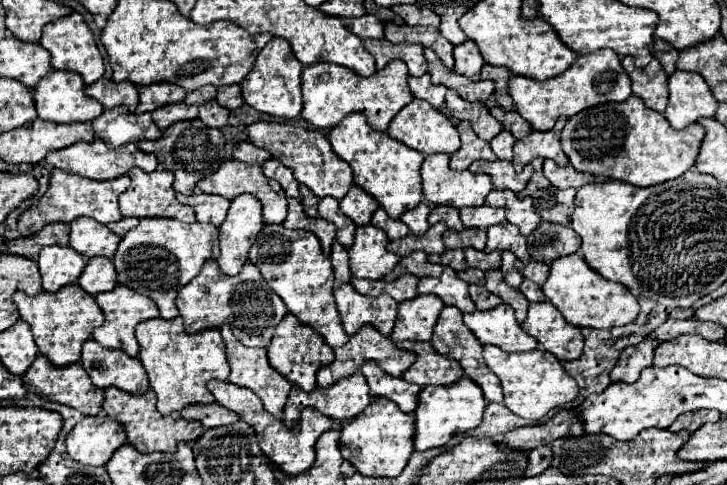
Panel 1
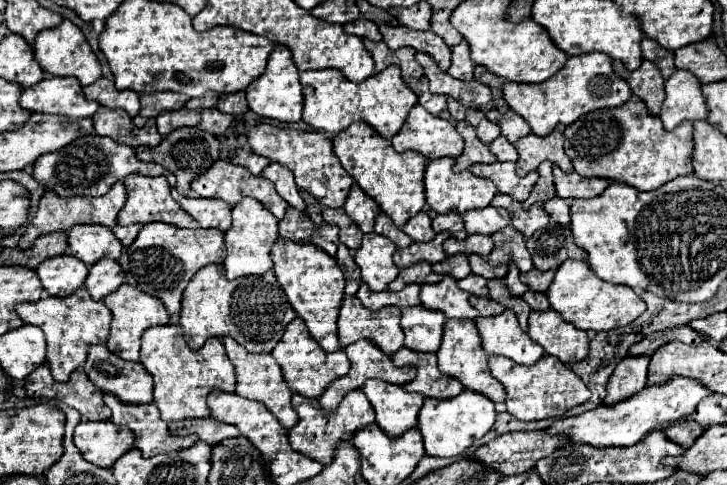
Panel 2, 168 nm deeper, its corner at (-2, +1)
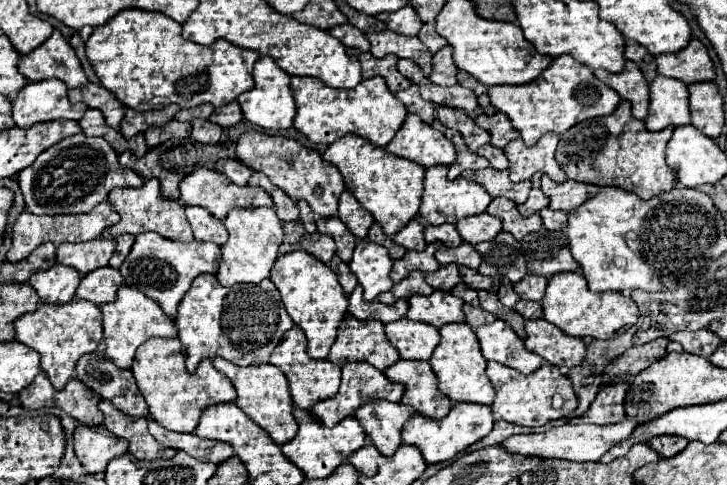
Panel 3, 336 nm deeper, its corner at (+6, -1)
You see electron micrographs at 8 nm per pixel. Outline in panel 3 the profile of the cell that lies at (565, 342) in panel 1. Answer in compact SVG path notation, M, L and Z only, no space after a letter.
M545 319L525 321L525 347L555 367L575 367L585 359L585 343L579 337L565 335Z

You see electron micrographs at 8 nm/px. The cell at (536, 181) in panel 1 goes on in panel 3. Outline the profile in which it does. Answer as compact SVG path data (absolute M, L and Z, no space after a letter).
M537 173L537 175L533 175L533 189L531 189L531 195L529 195L529 199L523 203L523 205L519 205L519 213L523 215L523 217L529 217L529 215L533 215L533 213L539 213L541 209L545 209L547 207L547 203L549 203L549 199L543 195L543 191L541 191L541 175Z

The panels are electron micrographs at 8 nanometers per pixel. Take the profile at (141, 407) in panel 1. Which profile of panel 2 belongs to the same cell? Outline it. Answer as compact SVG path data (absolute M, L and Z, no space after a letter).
M105 393L105 403L113 413L111 421L115 425L129 427L135 433L135 447L143 457L187 449L197 443L197 437L177 437L169 433L169 427L159 417L159 409L155 403L123 403L109 393Z

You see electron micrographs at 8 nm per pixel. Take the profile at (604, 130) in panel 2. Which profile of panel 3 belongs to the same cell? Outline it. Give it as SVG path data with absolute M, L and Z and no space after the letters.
M621 100L607 117L587 119L561 135L555 159L573 181L593 185L615 185L641 199L653 199L677 185L675 171L665 163L665 147L671 139L673 127L649 133L643 121L631 115L629 102Z

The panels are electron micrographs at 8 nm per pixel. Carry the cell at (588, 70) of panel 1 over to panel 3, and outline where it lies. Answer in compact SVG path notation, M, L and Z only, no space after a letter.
M559 55L551 61L547 71L523 85L493 85L489 89L489 101L495 109L503 111L513 127L521 133L525 145L535 145L545 133L565 133L569 127L593 119L611 115L619 103L619 97L611 87L601 83L587 65L577 63L569 55Z

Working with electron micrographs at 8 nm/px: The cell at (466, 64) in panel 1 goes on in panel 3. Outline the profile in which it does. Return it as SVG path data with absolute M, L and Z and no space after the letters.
M445 45L441 51L437 51L433 55L433 73L431 73L431 81L437 85L455 85L457 83L457 67L451 59L451 47Z

